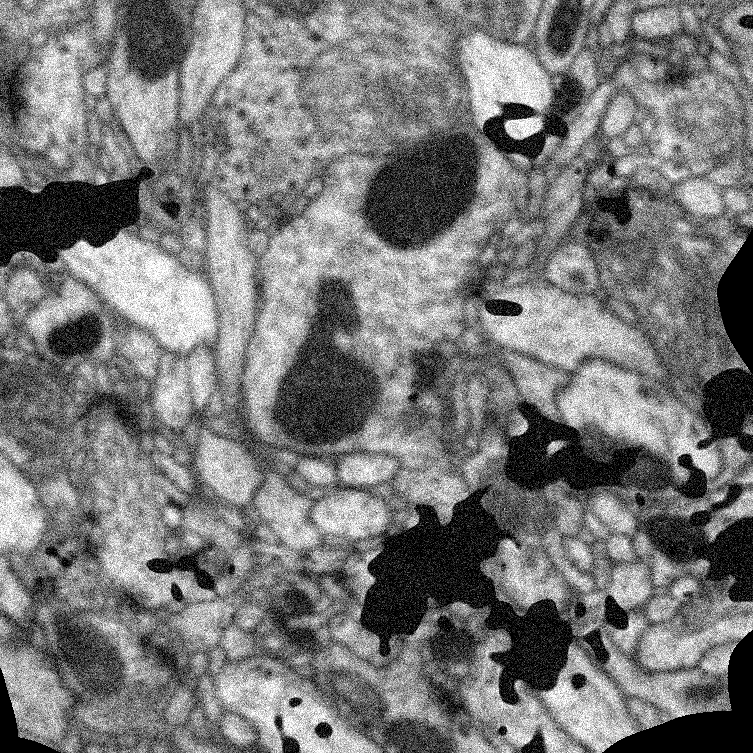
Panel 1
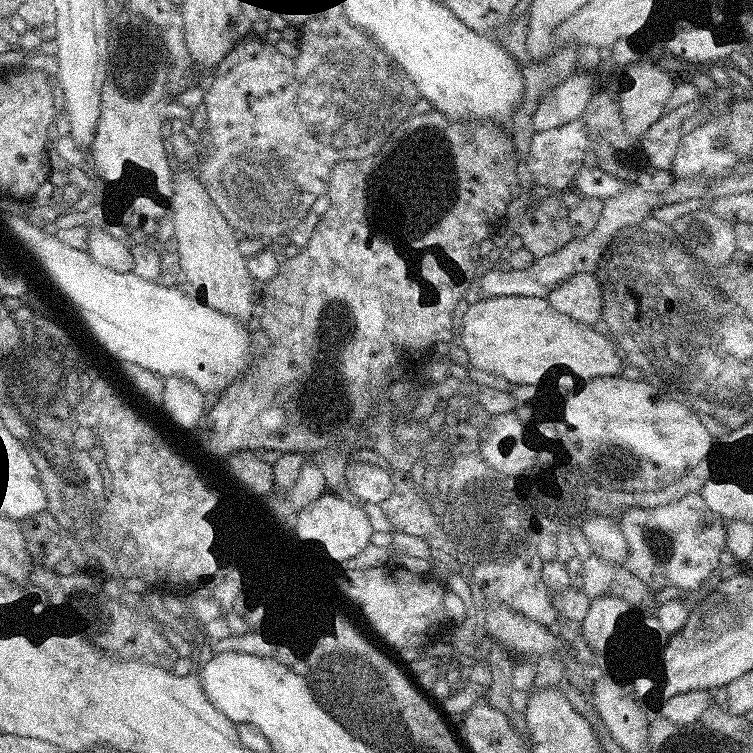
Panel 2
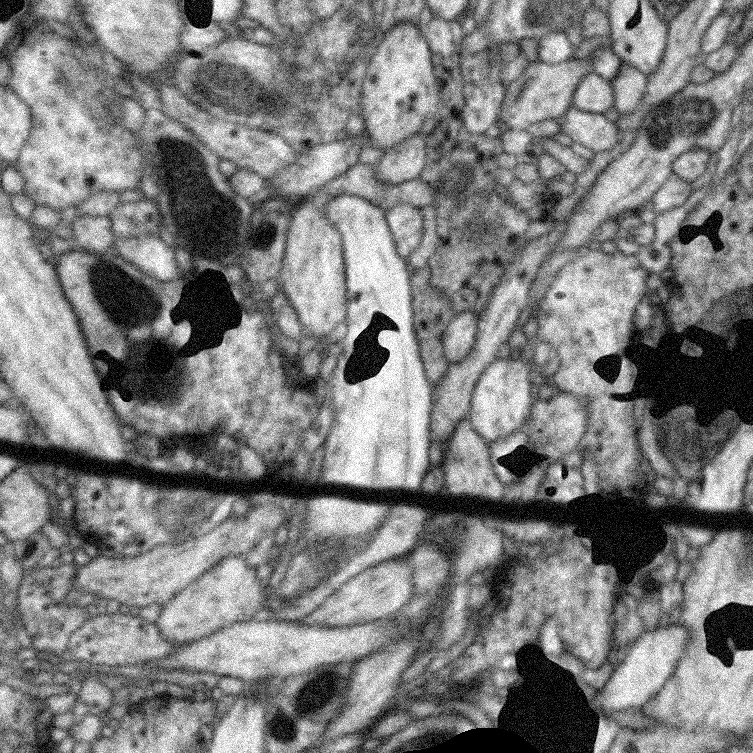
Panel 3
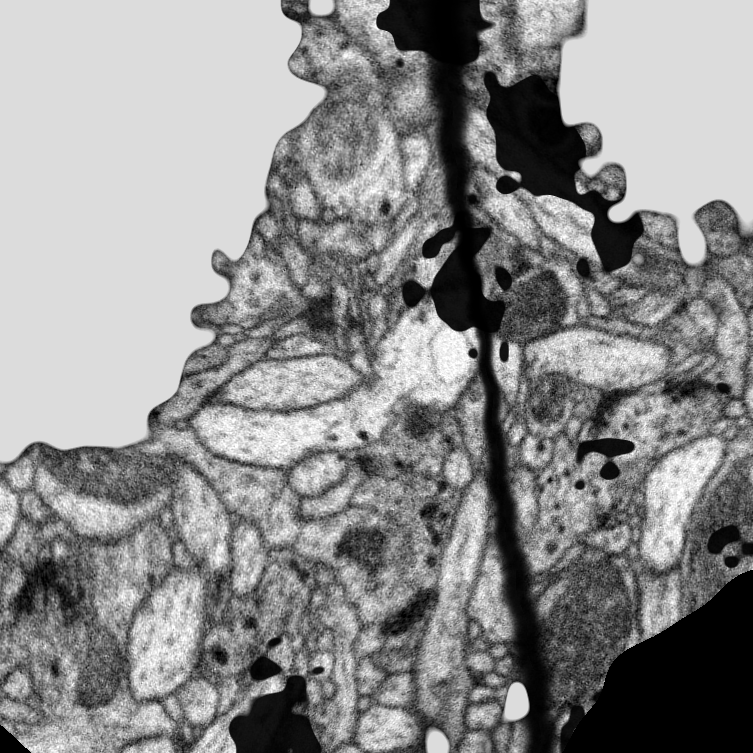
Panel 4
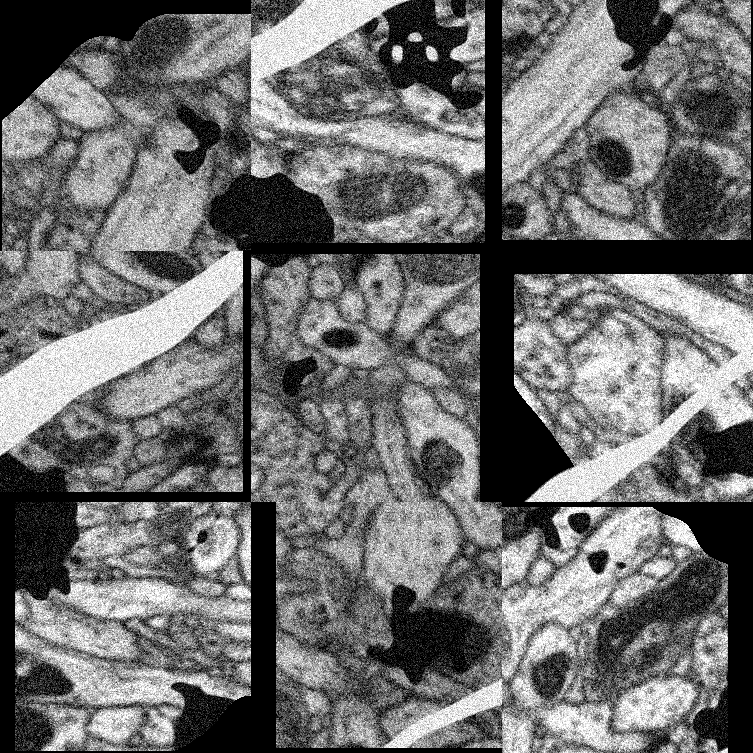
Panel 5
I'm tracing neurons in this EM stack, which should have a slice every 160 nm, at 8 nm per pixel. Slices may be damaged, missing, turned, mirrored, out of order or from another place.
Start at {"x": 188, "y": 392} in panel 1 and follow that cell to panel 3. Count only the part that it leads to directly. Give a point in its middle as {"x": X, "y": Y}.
{"x": 376, "y": 592}

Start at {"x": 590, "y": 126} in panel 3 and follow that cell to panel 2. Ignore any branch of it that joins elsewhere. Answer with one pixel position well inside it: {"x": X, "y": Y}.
{"x": 607, "y": 622}

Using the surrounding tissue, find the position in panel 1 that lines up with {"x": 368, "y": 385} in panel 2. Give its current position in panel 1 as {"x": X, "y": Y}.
{"x": 360, "y": 372}

